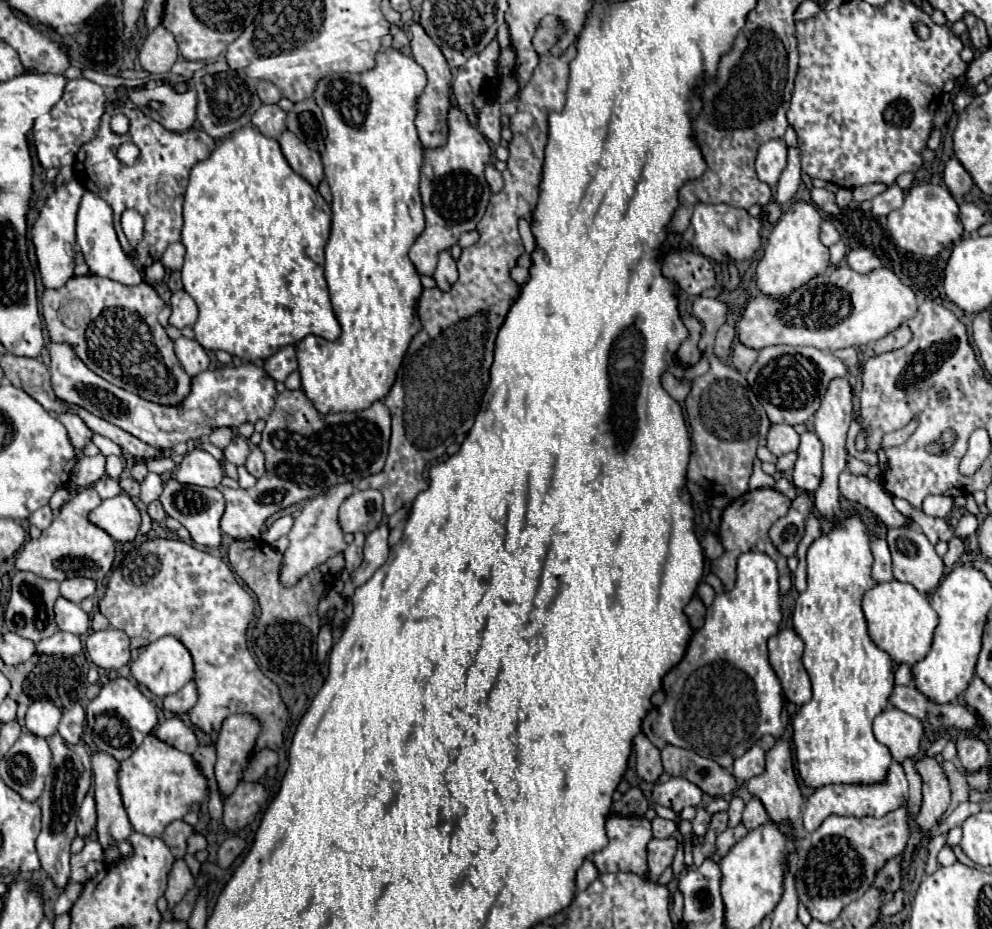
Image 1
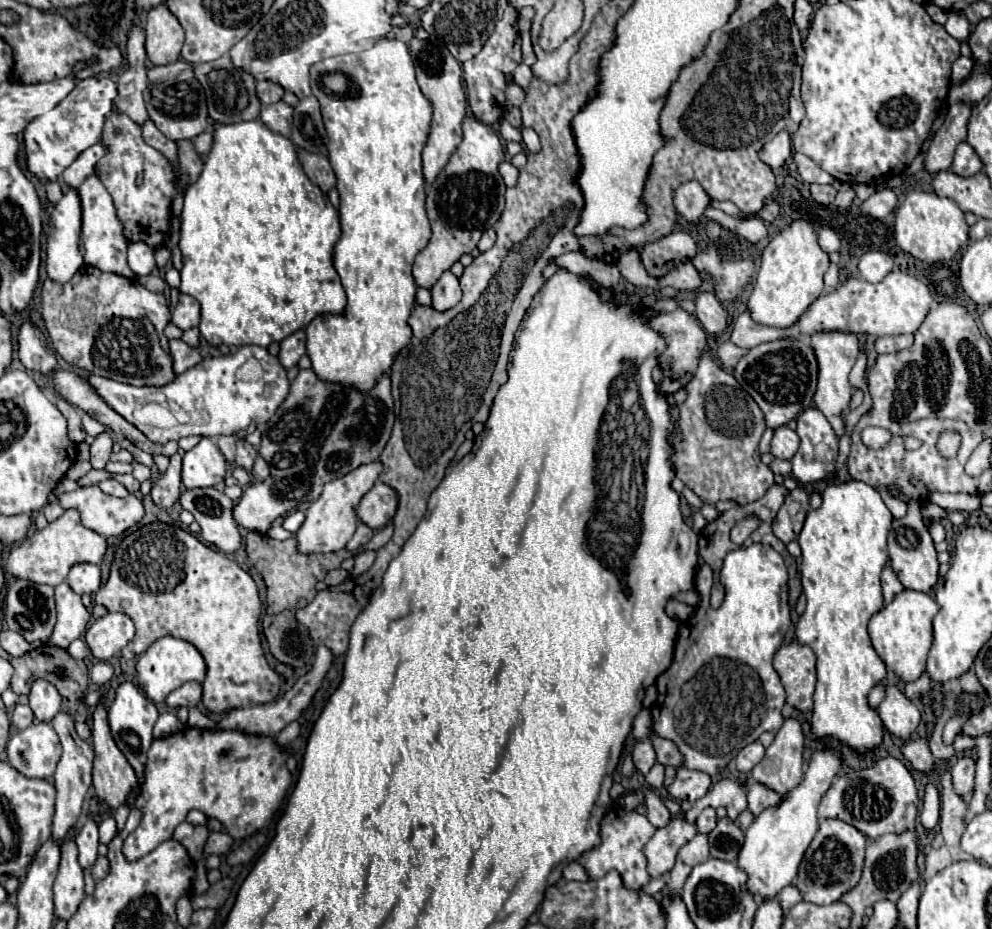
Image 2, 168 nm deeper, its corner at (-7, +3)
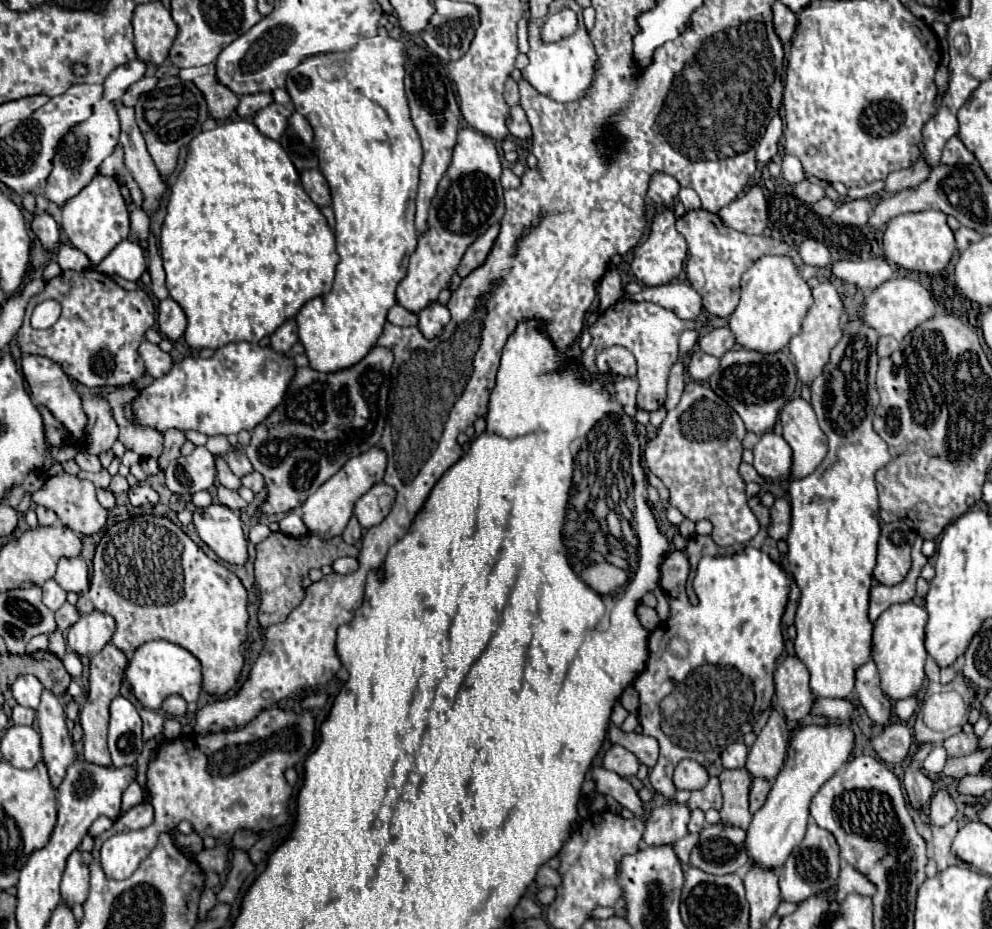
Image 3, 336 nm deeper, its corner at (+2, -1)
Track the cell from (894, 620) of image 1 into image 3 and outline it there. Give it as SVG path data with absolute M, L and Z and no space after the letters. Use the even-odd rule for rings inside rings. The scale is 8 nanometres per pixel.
M914 602L892 604L880 618L874 622L872 636L872 660L878 666L878 674L882 680L882 690L892 700L902 700L914 696L924 682L924 626L926 626L926 610L916 606Z

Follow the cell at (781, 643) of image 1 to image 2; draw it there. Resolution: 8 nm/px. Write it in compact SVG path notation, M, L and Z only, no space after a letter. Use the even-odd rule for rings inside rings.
M797 642L783 644L773 660L775 672L787 692L787 704L801 712L813 710L815 692L815 654Z

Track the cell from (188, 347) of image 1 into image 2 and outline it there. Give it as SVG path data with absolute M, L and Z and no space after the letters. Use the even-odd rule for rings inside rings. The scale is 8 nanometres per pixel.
M169 340L169 354L173 360L173 372L181 374L201 362L201 356L195 348L187 346L183 340Z

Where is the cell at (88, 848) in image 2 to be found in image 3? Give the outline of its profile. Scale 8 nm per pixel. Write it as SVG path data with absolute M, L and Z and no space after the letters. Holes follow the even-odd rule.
M74 850L62 874L62 884L60 884L62 900L66 900L70 906L76 902L82 904L88 892L88 878L90 878L90 870L82 860L82 850Z

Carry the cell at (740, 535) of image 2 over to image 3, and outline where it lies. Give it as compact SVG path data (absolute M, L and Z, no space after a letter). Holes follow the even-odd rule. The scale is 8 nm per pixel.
M688 382L676 408L662 422L658 436L644 446L644 462L670 490L670 504L692 522L710 520L718 546L748 542L758 532L758 520L748 506L746 482L738 474L746 426L706 382Z

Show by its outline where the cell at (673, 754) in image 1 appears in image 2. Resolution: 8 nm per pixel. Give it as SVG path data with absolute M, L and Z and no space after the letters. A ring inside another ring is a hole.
M655 732L649 734L649 740L655 748L655 754L657 754L657 762L663 764L665 768L679 768L681 762L683 762L683 756L679 754L677 746L671 742L671 740L665 740L661 736L655 736Z

